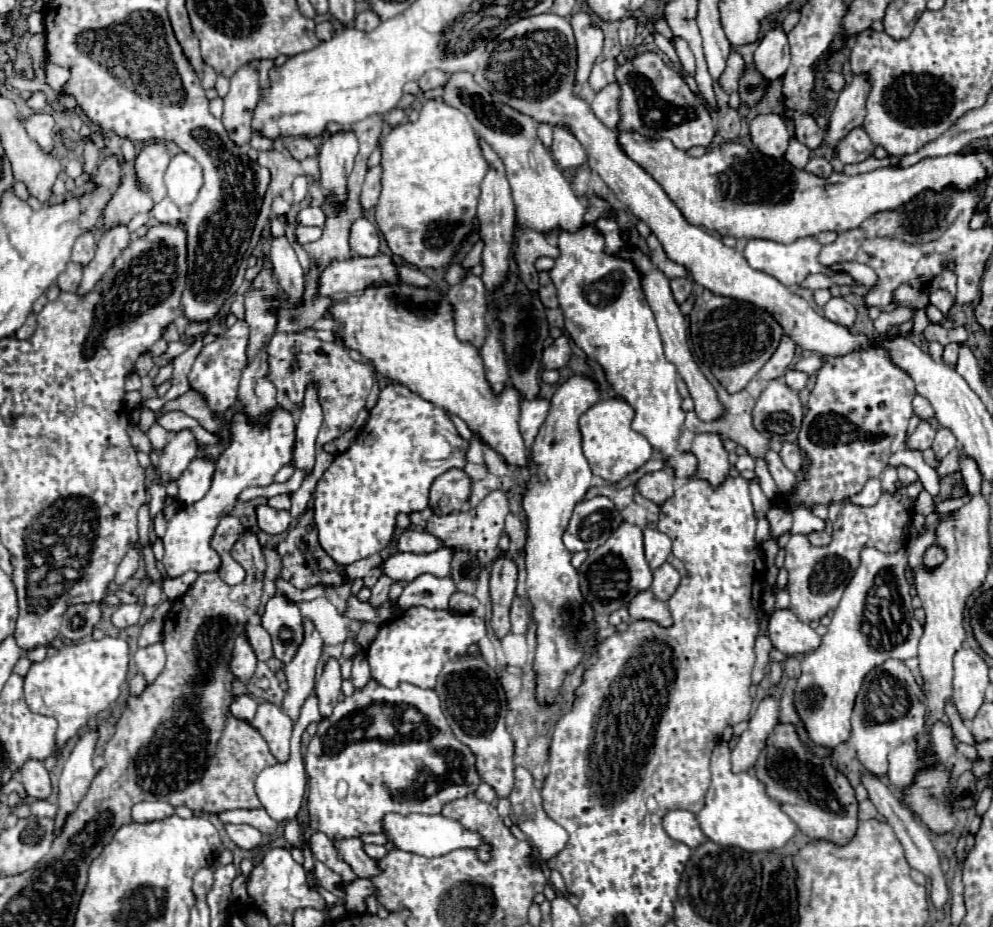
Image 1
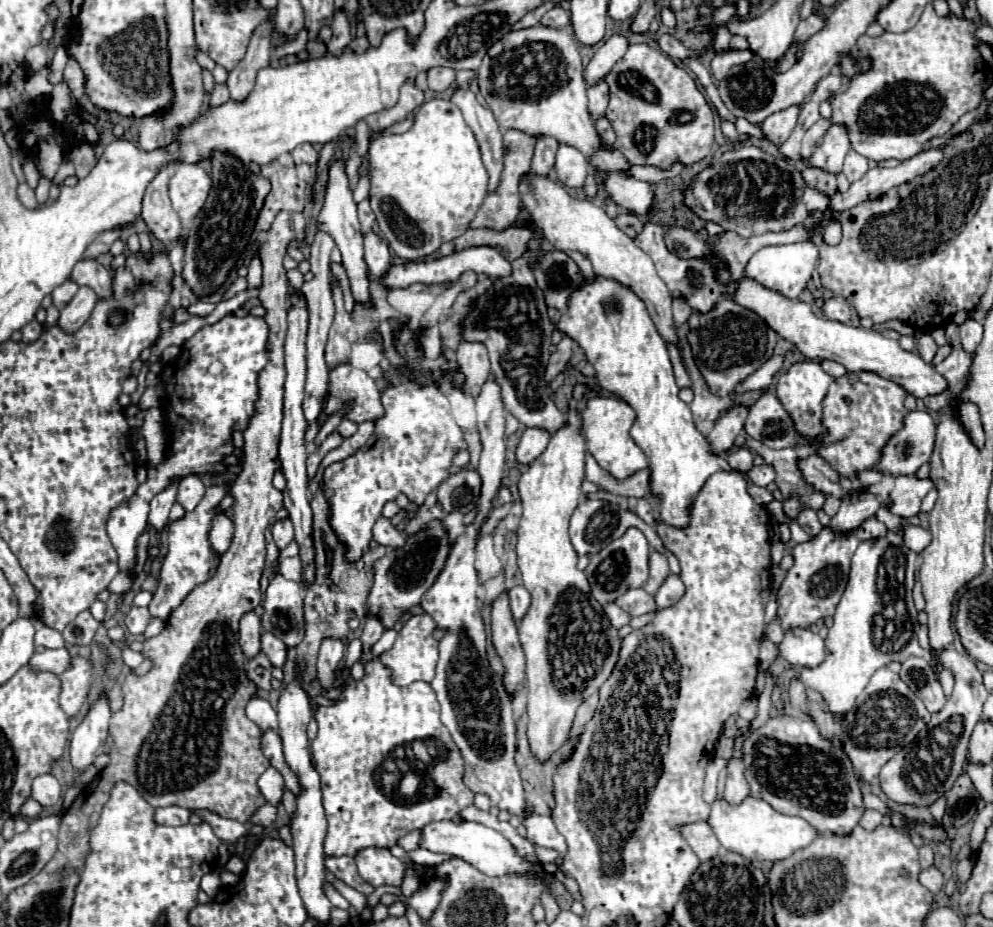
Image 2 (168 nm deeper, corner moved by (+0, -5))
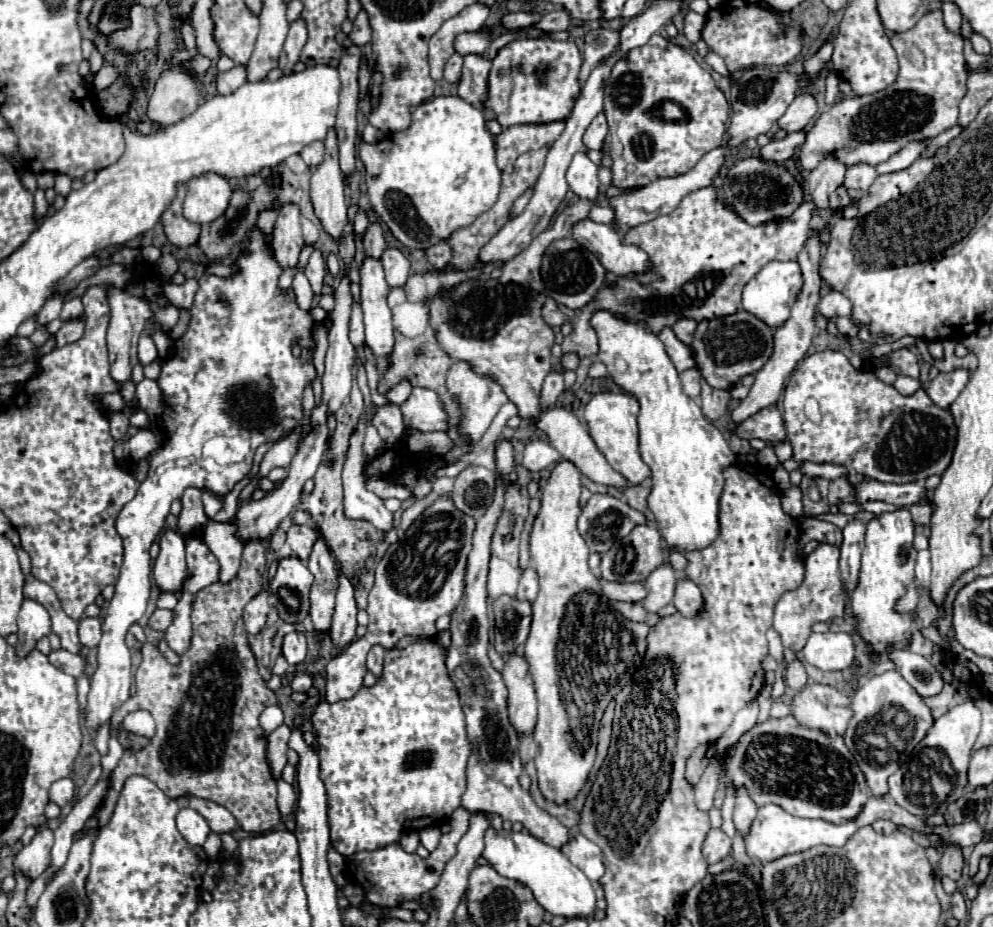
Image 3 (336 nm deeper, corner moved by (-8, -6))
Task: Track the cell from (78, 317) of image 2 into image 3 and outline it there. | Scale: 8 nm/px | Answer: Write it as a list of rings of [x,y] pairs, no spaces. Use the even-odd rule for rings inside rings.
[[[83,318],[79,320],[69,320],[69,322],[63,322],[61,330],[55,334],[55,346],[61,348],[65,344],[71,344],[75,340],[79,340],[83,336],[83,330],[85,330],[85,324],[83,324]]]

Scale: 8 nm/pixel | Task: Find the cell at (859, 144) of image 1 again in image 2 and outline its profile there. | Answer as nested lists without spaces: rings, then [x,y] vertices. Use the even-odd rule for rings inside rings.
[[[849,151],[847,153],[847,157],[845,157],[845,165],[843,165],[843,173],[845,173],[845,177],[853,183],[853,181],[857,181],[857,179],[861,179],[863,175],[865,175],[865,171],[869,169],[869,161],[863,157],[863,155],[859,155],[857,151]]]

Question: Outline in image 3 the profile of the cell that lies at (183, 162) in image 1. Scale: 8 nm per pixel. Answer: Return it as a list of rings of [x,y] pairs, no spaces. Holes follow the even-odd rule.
[[[213,172],[203,174],[187,184],[183,214],[189,222],[209,224],[225,214],[231,196],[233,188],[223,176]]]

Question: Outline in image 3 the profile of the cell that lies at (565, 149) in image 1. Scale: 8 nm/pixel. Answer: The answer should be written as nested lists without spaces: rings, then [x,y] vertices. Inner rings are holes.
[[[577,152],[573,156],[573,162],[567,170],[567,184],[579,198],[589,200],[589,202],[597,200],[599,196],[597,166],[583,152]]]

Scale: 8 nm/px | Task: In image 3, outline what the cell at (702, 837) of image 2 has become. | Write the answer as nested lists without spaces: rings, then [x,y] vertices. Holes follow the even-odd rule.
[[[711,830],[703,844],[703,856],[709,864],[715,864],[731,854],[731,838],[723,830]]]

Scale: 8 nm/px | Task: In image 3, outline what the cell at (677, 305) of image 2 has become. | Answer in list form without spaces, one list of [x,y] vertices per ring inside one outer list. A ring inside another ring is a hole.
[[[681,318],[681,320],[677,320],[677,324],[673,326],[673,332],[675,332],[675,336],[683,342],[683,344],[691,344],[691,340],[693,340],[693,332],[695,332],[695,328],[697,328],[697,322],[695,320],[687,320],[687,318]]]

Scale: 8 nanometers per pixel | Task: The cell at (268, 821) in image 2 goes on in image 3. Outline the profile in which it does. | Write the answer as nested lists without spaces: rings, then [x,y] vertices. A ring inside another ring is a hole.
[[[277,778],[277,788],[279,788],[279,798],[277,798],[279,812],[281,812],[283,816],[287,816],[287,814],[293,812],[293,806],[295,806],[295,802],[297,802],[295,788],[293,788],[293,784],[287,784],[283,778]]]

